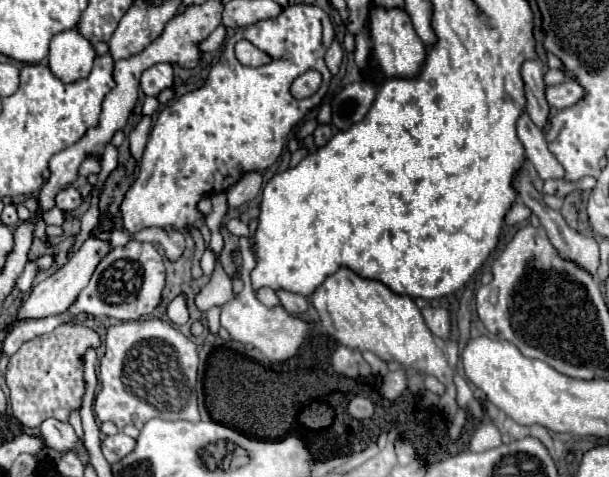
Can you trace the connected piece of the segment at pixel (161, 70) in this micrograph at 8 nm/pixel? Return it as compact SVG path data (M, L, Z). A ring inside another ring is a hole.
M154 64L148 70L144 70L140 78L140 88L146 96L158 96L162 90L172 86L172 80L174 74L170 64Z

